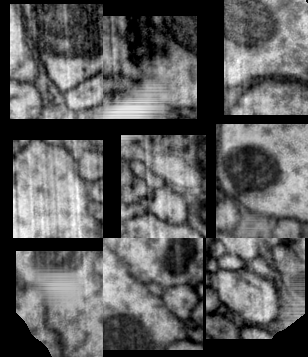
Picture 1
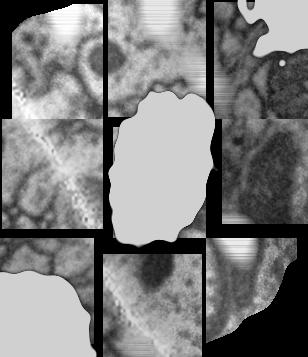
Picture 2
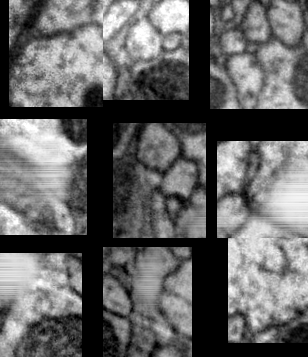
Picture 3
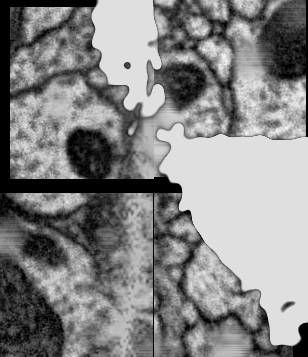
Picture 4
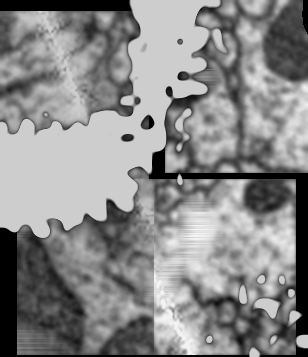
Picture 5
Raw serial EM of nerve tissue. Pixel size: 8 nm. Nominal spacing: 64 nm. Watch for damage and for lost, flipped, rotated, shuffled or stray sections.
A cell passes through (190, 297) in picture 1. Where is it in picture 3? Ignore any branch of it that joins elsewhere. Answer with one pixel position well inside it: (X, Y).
(243, 69)

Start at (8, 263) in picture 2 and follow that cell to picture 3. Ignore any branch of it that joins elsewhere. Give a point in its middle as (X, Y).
(174, 15)

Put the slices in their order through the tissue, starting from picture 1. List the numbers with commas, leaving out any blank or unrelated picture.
1, 5, 4, 3, 2

